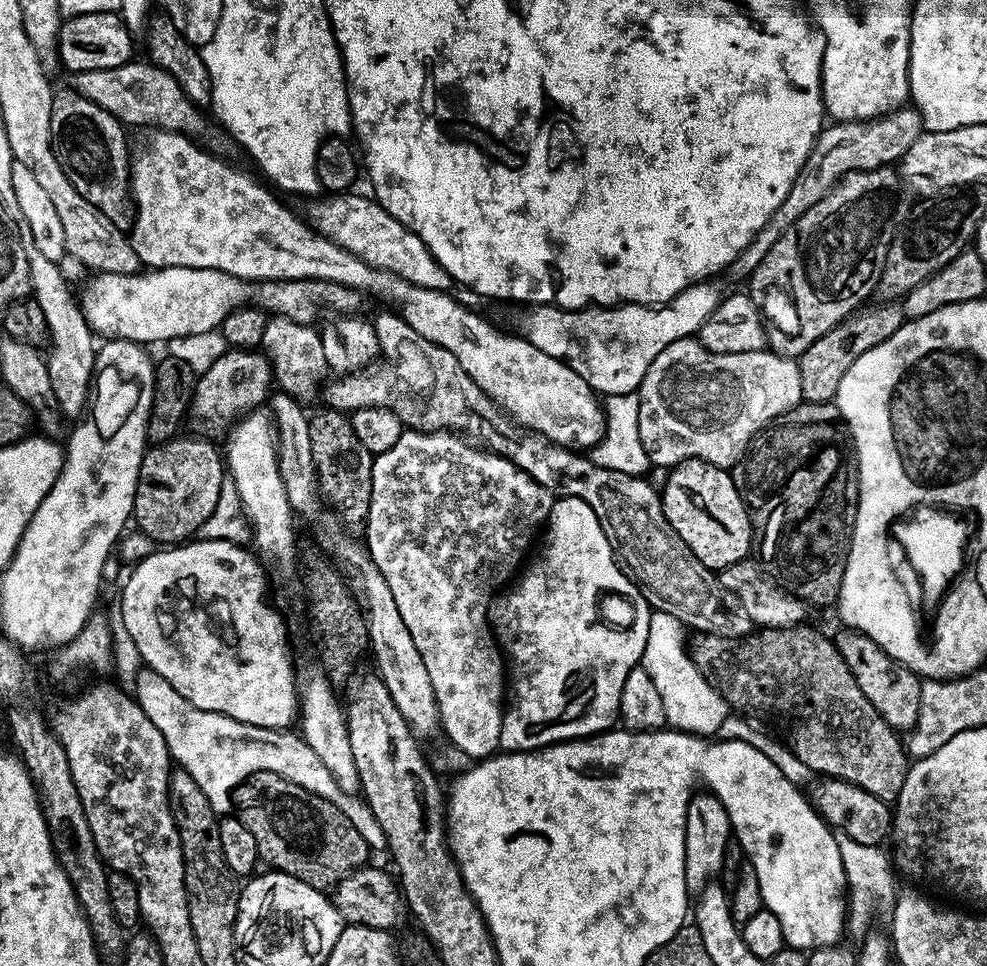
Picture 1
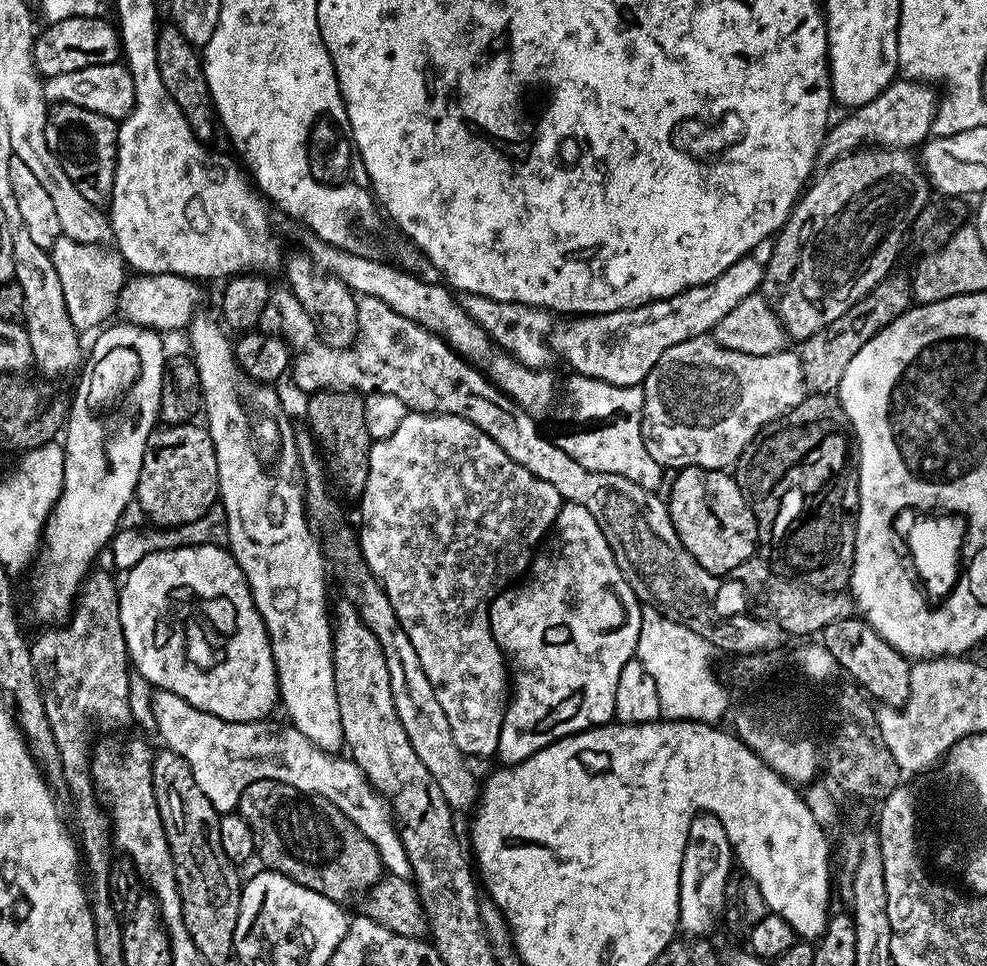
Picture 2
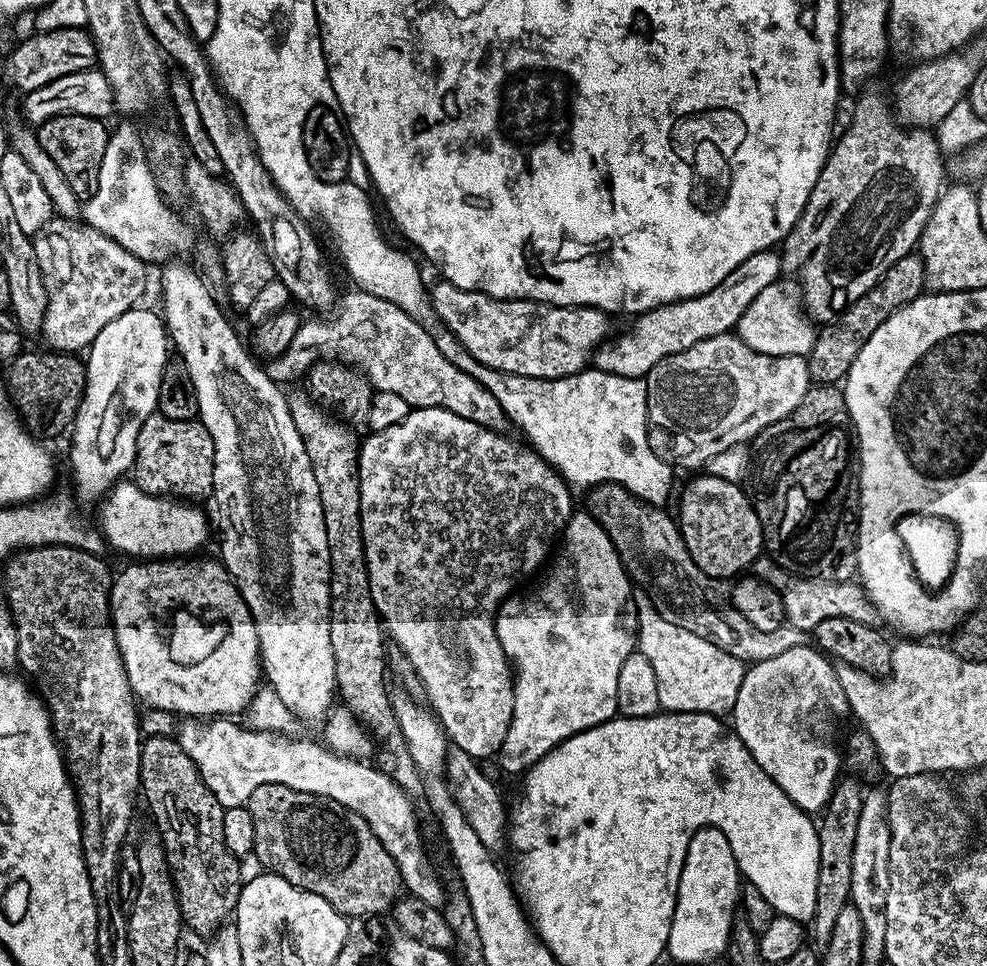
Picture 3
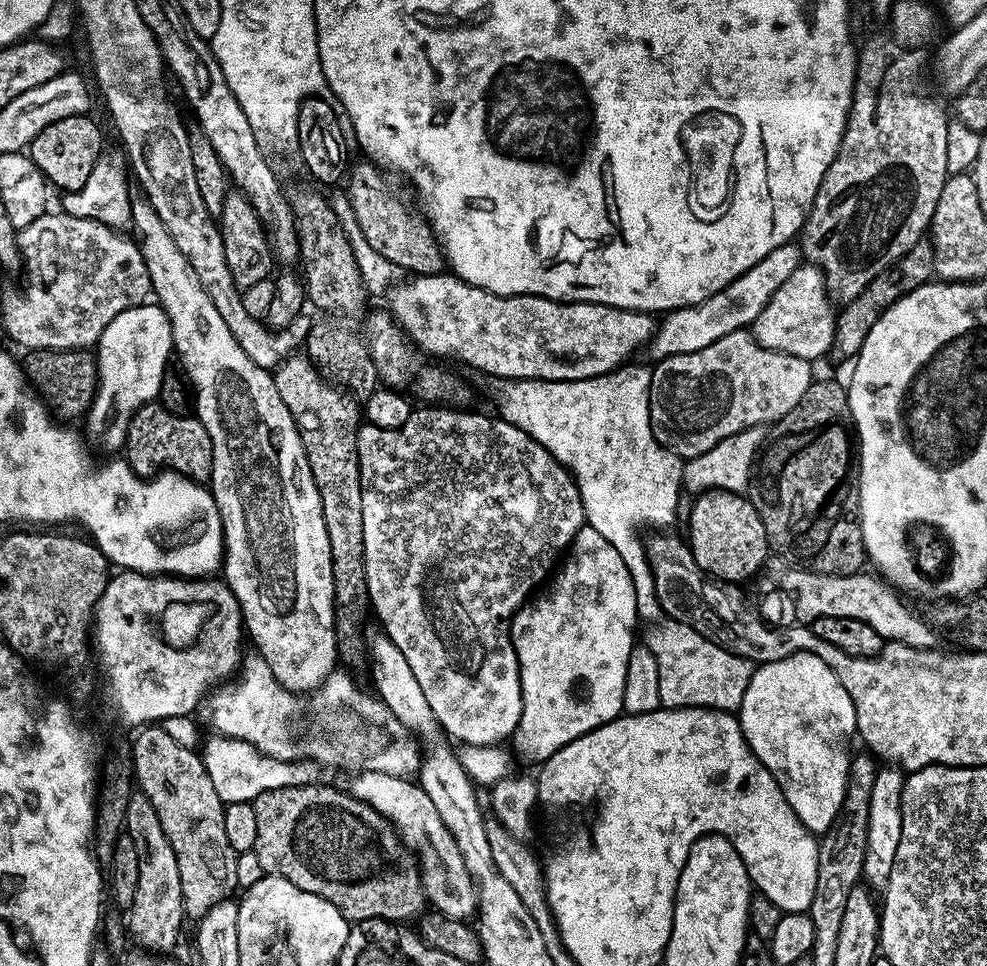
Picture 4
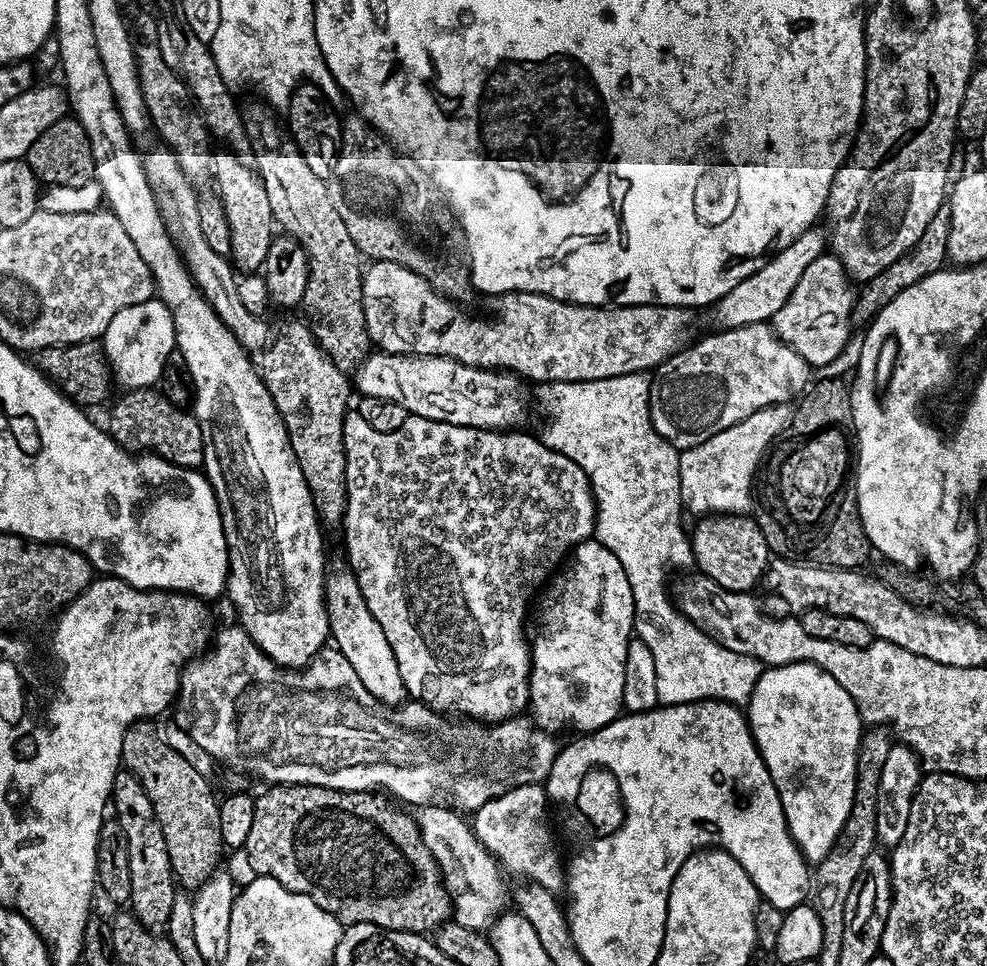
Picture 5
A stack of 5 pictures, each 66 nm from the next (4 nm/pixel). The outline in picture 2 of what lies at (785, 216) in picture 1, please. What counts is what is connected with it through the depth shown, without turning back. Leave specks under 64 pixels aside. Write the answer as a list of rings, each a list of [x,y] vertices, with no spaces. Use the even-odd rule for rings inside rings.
[[[897,78],[878,98],[855,109],[845,120],[831,125],[818,157],[821,165],[833,164],[839,156],[865,146],[881,148],[915,149],[932,136],[932,123],[936,117],[938,92],[931,83]],[[933,88],[933,89],[932,89]],[[936,90],[936,92],[935,92]],[[916,144],[916,145],[915,145]]]

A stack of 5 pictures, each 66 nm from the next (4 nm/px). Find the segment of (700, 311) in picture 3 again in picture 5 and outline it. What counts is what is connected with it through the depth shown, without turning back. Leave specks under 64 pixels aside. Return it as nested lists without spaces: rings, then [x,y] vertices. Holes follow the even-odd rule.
[[[820,226],[807,228],[803,234],[786,250],[779,252],[777,256],[770,256],[765,260],[763,266],[750,278],[738,282],[730,294],[726,294],[722,299],[717,300],[714,305],[716,311],[716,320],[721,329],[741,328],[747,324],[763,324],[771,321],[782,306],[786,306],[786,298],[794,294],[794,286],[798,286],[798,278],[802,278],[802,273],[806,271],[806,266],[814,262],[814,258],[825,255],[826,252],[826,232],[820,229]]]

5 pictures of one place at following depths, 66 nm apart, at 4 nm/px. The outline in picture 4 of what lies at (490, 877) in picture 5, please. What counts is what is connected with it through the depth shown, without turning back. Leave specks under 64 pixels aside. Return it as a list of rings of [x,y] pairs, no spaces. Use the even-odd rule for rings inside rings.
[[[357,772],[346,785],[348,795],[366,802],[385,820],[389,820],[405,846],[411,850],[425,877],[424,894],[427,903],[435,911],[455,920],[468,920],[477,911],[476,883],[472,881],[470,870],[466,870],[466,862],[462,862],[462,850],[458,850],[458,842],[450,834],[446,822],[442,822],[438,810],[434,810],[434,802],[430,802],[430,794],[421,788],[419,783],[403,776],[382,774],[381,772]]]

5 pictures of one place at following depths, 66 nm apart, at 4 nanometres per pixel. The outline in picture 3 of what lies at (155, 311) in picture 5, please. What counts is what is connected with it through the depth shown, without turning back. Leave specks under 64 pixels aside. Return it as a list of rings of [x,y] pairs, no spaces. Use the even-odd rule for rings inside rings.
[[[137,306],[123,312],[114,322],[102,326],[98,338],[86,352],[86,386],[80,409],[70,429],[72,436],[72,480],[76,483],[76,496],[84,504],[95,505],[103,501],[110,489],[131,473],[136,457],[136,439],[148,416],[157,411],[158,390],[162,370],[170,355],[170,337],[159,315]]]

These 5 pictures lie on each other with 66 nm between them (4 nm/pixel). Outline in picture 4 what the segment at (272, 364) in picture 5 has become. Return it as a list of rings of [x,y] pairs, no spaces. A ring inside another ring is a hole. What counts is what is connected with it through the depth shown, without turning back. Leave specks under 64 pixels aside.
[[[292,354],[289,355],[287,359],[281,361],[279,365],[274,369],[274,375],[276,378],[276,385],[278,386],[278,395],[282,397],[282,402],[286,402],[286,410],[290,410],[290,418],[294,418],[294,426],[298,430],[298,434],[302,438],[302,446],[306,450],[306,462],[310,462],[310,474],[314,474],[314,486],[318,486],[318,498],[322,498],[322,518],[326,518],[326,534],[330,534],[330,554],[332,555],[332,573],[334,574],[334,594],[336,595],[336,638],[338,641],[338,656],[341,661],[344,660],[348,664],[360,664],[363,662],[365,663],[366,660],[366,648],[360,645],[360,623],[364,620],[364,608],[366,612],[366,605],[368,604],[368,587],[366,586],[366,572],[364,570],[364,547],[362,546],[362,492],[360,486],[360,467],[358,466],[358,450],[356,449],[356,433],[362,423],[362,412],[361,409],[358,407],[357,401],[353,399],[349,393],[345,392],[343,388],[329,382],[325,377],[320,375],[320,371],[316,369],[316,365],[312,363],[311,360],[308,359],[307,355],[304,354]]]

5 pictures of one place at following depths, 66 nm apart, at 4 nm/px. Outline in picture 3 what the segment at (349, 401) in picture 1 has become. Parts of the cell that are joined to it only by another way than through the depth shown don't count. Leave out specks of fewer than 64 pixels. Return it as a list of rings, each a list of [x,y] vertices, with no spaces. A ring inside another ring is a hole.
[[[351,290],[352,292],[348,292],[339,297],[338,305],[335,307],[334,313],[336,314],[332,317],[328,316],[326,318],[312,318],[310,320],[305,319],[301,321],[300,326],[298,328],[298,332],[296,332],[292,342],[290,342],[290,346],[283,351],[281,355],[271,357],[267,364],[265,365],[265,372],[267,377],[272,381],[284,384],[286,380],[296,380],[300,376],[301,378],[312,368],[312,366],[319,361],[319,358],[323,359],[337,359],[341,363],[350,364],[353,367],[357,367],[360,369],[364,376],[367,377],[368,381],[372,384],[373,391],[382,392],[382,393],[392,393],[396,394],[400,398],[405,399],[408,406],[413,408],[440,408],[440,409],[448,409],[451,413],[458,414],[459,417],[466,418],[468,421],[478,422],[479,425],[484,425],[488,429],[493,429],[496,432],[505,433],[510,426],[510,421],[508,416],[502,410],[502,408],[498,405],[498,400],[494,398],[492,394],[481,383],[477,382],[476,379],[470,377],[468,374],[462,372],[462,370],[458,369],[458,367],[454,366],[452,362],[449,361],[448,358],[442,355],[441,350],[437,346],[437,342],[435,340],[435,335],[426,329],[423,328],[419,323],[421,322],[417,317],[411,316],[409,312],[406,310],[402,310],[400,307],[396,305],[395,299],[389,298],[387,295],[381,294],[375,296],[374,294],[370,294],[369,292],[361,292],[359,290]]]

